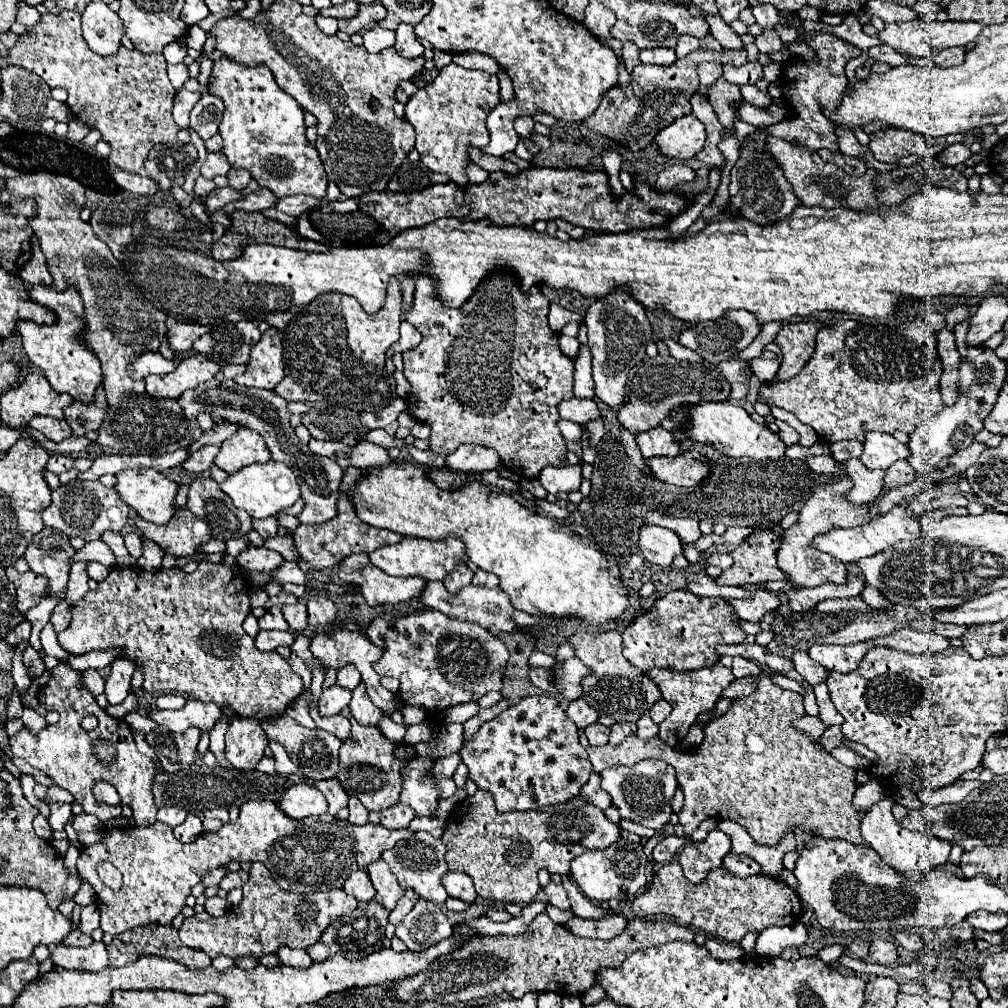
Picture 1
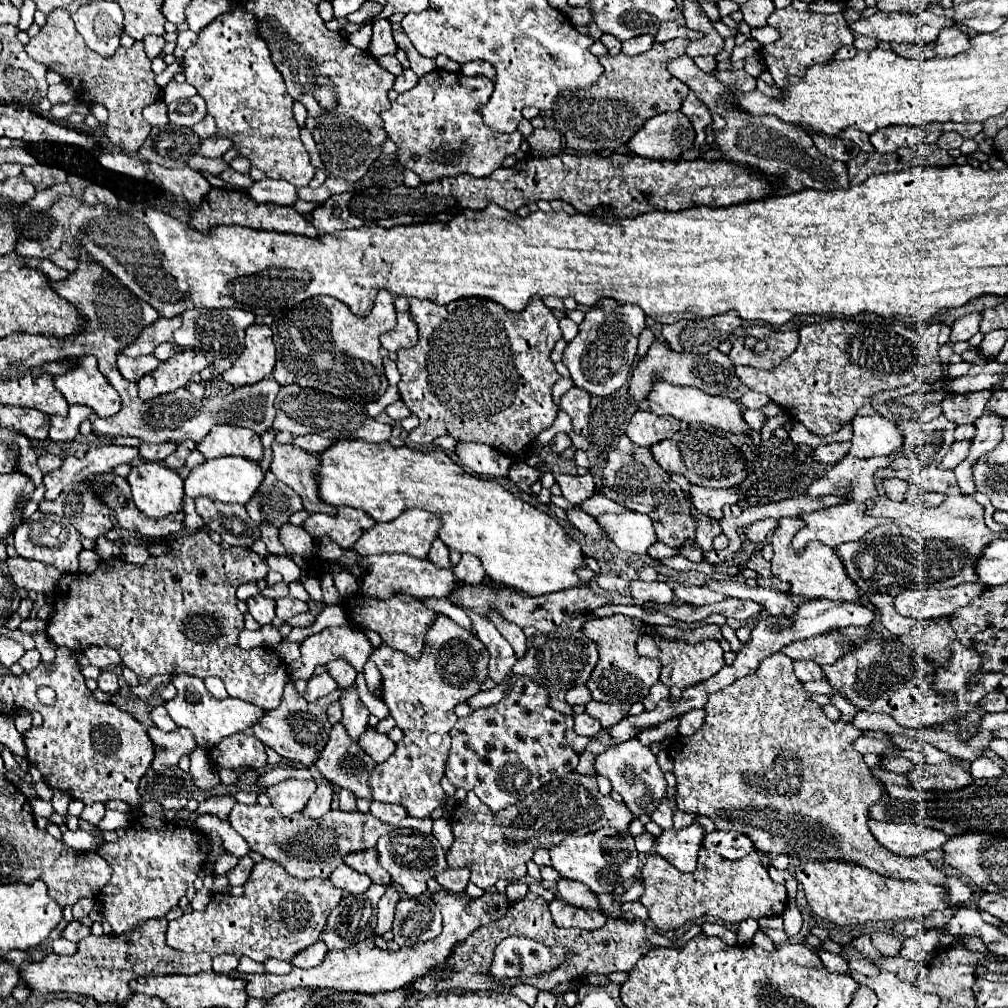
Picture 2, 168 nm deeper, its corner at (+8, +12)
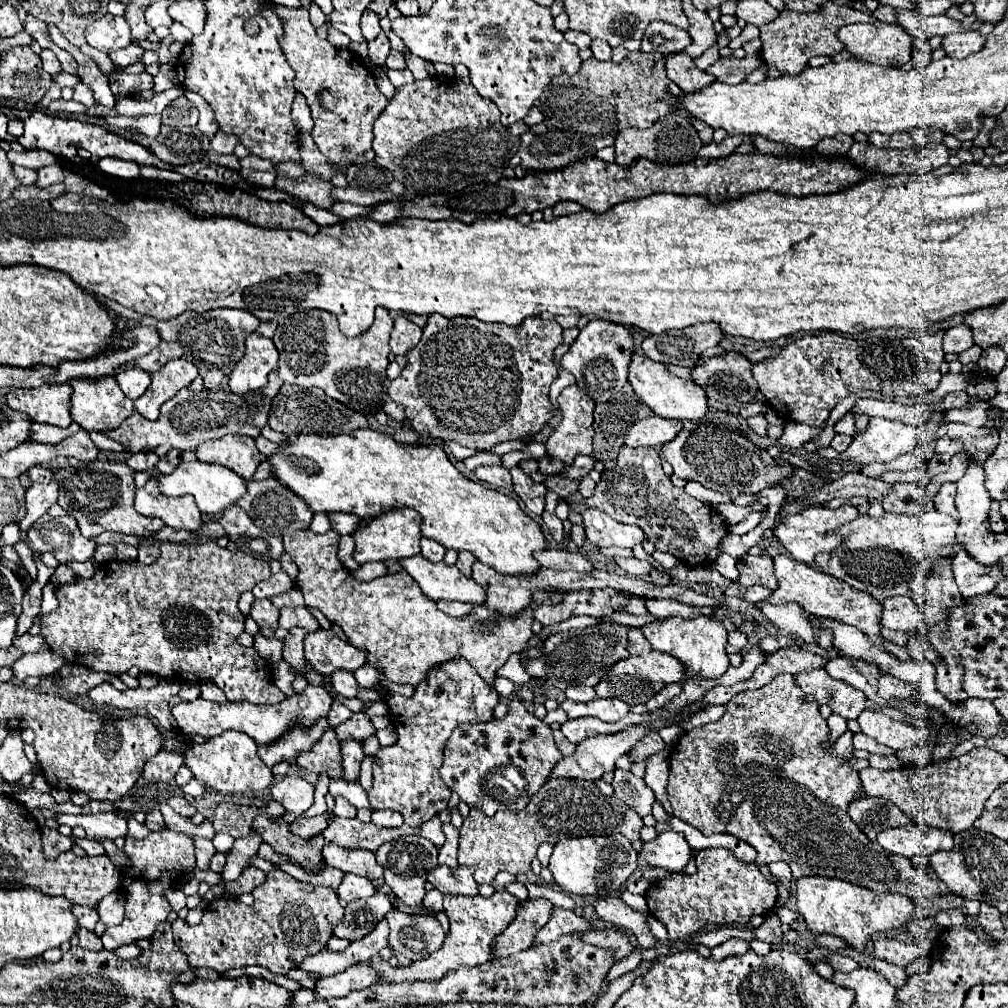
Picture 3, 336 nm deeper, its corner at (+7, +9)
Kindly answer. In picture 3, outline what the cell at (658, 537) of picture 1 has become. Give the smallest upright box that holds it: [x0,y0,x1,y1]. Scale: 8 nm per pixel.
[581,509,645,549]

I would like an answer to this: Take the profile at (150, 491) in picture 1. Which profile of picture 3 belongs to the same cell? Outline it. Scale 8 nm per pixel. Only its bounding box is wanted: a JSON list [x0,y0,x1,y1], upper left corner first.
[135,479,201,531]

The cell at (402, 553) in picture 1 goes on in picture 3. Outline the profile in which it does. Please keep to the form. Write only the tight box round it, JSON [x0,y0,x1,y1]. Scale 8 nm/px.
[353,509,421,563]

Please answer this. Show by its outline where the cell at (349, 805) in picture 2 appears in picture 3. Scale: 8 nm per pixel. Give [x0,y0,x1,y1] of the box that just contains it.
[333,797,357,817]

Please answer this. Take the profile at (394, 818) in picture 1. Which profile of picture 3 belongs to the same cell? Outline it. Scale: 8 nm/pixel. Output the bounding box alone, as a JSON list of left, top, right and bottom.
[371,809,403,827]

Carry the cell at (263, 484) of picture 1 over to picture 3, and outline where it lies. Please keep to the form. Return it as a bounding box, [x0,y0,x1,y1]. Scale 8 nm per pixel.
[133,461,247,515]

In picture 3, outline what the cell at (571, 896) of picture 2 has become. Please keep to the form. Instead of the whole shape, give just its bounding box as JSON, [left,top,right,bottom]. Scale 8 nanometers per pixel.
[593,897,657,949]

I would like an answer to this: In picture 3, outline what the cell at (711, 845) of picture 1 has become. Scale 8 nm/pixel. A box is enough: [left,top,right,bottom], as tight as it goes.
[639,831,693,873]

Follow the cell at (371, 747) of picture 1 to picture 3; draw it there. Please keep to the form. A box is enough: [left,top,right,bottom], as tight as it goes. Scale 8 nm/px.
[297,729,341,779]

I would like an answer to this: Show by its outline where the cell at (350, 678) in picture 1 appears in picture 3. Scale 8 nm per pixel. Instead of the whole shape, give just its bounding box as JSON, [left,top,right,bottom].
[331,671,357,699]

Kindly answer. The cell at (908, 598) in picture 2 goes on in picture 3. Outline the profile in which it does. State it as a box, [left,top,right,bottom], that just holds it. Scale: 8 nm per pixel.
[881,597,921,633]

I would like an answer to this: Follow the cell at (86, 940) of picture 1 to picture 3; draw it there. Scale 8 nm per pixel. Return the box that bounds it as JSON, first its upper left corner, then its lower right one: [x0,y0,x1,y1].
[77,929,103,951]

